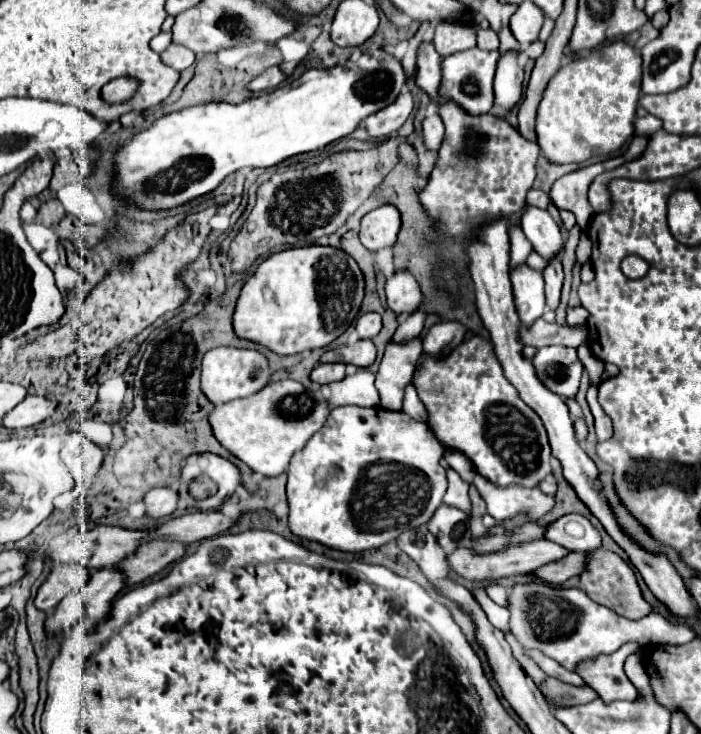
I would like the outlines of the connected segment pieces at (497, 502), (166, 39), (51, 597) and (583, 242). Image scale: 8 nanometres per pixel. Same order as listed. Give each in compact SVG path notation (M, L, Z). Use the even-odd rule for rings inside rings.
M476 476L474 484L486 502L488 514L494 516L498 522L512 518L518 512L528 512L534 520L538 520L554 506L554 498L546 496L538 488L494 486L482 476Z
M160 32L152 42L150 42L150 46L152 46L152 50L156 50L156 54L162 54L168 46L170 46L170 32Z
M72 564L54 566L48 580L38 588L34 606L50 614L60 604L62 598L80 590L88 582L88 578L90 578L90 572L84 566L72 566Z
M586 232L580 234L580 242L578 242L578 248L576 248L576 262L578 264L584 264L590 260L590 250L592 250L592 242L590 238L586 236Z

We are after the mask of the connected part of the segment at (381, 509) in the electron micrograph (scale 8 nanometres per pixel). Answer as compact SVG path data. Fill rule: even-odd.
M362 406L334 408L326 424L308 440L304 450L298 450L290 460L286 484L290 530L296 536L344 552L380 548L402 532L426 524L434 516L448 488L446 470L440 466L442 456L444 446L434 438L428 426L404 412Z

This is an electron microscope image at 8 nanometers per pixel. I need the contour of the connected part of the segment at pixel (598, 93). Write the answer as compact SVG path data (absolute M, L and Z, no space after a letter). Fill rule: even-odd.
M624 40L610 42L576 60L570 60L552 76L552 82L548 82L540 100L540 110L536 116L536 134L542 154L550 162L570 164L570 162L584 162L592 156L608 156L620 150L626 144L626 140L634 134L634 118L640 98L640 86L642 86L642 58Z

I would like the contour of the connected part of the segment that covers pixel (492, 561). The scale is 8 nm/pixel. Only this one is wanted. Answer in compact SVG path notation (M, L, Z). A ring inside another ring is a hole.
M540 540L540 542L524 542L524 546L508 546L496 554L476 554L472 548L456 548L446 558L448 558L448 566L454 574L458 574L466 580L472 580L472 582L484 582L484 580L494 582L494 580L500 580L506 576L532 572L532 570L540 568L542 564L554 562L566 554L568 554L566 548L562 548L554 542L548 542L548 540Z

